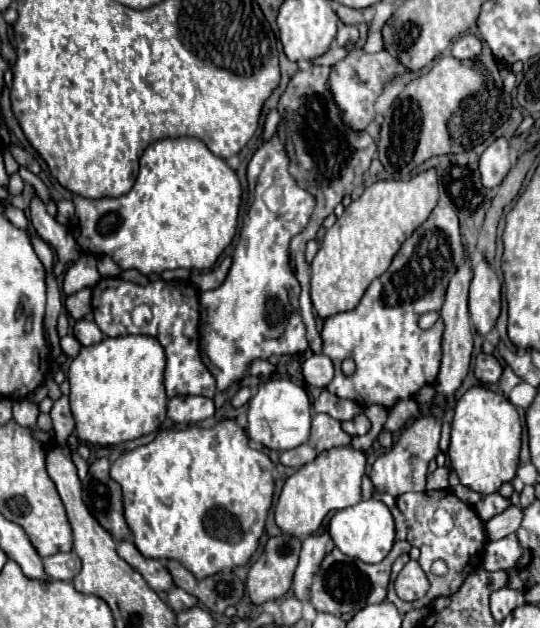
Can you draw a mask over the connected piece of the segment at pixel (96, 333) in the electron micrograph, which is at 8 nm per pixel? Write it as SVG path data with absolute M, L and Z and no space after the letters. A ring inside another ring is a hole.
M76 321L74 325L74 335L76 339L88 347L88 345L94 345L94 343L100 343L104 339L104 333L100 331L100 327L94 323L94 321Z

